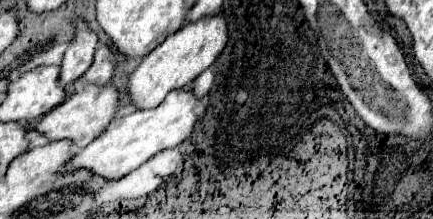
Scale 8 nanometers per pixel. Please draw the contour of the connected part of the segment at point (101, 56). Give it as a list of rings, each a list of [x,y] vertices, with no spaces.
[[[107,45],[99,47],[95,51],[93,65],[85,71],[85,77],[79,79],[79,83],[93,83],[93,85],[107,85],[111,81],[115,69],[115,61],[111,59],[111,49]]]

